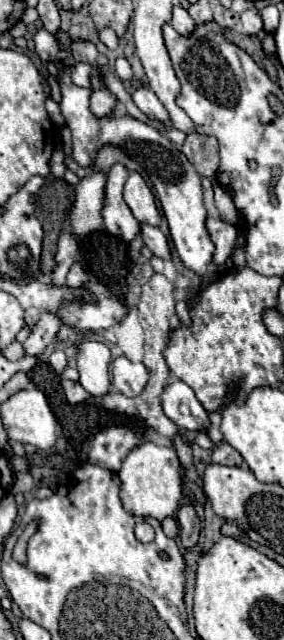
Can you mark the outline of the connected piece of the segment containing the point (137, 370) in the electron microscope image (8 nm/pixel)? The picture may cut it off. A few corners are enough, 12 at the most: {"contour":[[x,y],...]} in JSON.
{"contour":[[127,357],[113,361],[113,387],[139,395],[149,373],[143,363]]}

